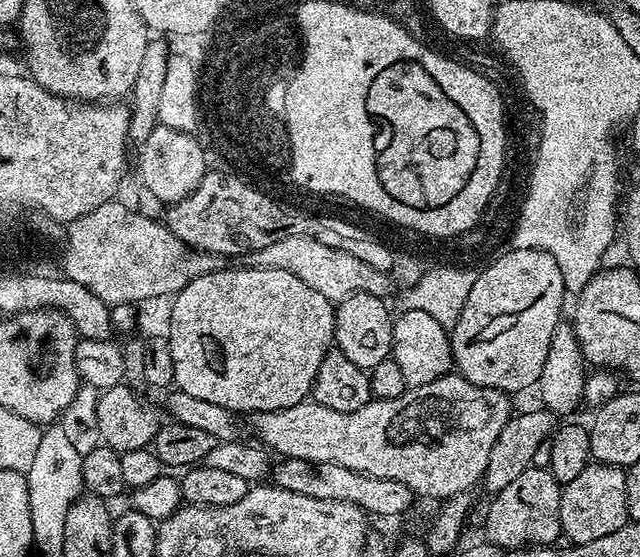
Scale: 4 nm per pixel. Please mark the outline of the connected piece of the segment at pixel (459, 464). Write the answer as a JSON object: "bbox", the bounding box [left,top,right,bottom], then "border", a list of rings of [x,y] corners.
{"bbox":[250,372,510,499],"border":[[[451,372],[442,379],[434,379],[434,383],[409,387],[402,395],[398,395],[398,399],[368,401],[366,407],[358,407],[358,411],[330,411],[330,407],[322,407],[317,401],[306,399],[282,411],[251,414],[250,421],[256,432],[255,440],[273,454],[280,453],[276,455],[281,458],[338,463],[338,467],[350,467],[350,471],[355,473],[406,483],[406,487],[410,487],[417,498],[443,499],[481,484],[486,471],[486,459],[490,459],[490,447],[494,447],[498,431],[506,427],[510,416],[508,401],[509,394],[499,389],[483,389]]]}

